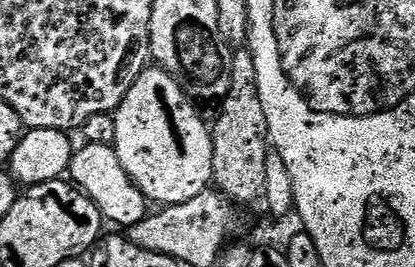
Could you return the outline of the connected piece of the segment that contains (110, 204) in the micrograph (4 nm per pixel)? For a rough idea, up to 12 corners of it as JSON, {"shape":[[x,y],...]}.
{"shape":[[79,145],[68,178],[107,223],[148,217],[113,145]]}

